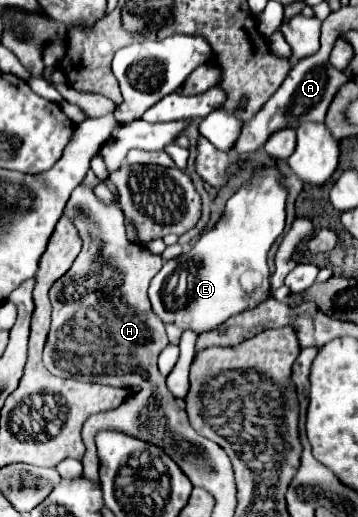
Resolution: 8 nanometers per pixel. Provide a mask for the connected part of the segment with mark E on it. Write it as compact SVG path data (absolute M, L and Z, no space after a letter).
M276 170L256 172L252 182L242 186L226 202L226 210L224 210L222 218L214 224L214 228L204 230L200 234L198 242L192 246L190 252L164 260L164 266L152 278L150 288L148 288L148 296L150 296L152 310L156 312L156 316L164 324L174 324L180 330L192 330L200 336L200 334L210 332L216 326L224 324L224 320L228 320L230 316L256 308L258 304L262 304L268 298L284 302L288 290L286 288L272 290L270 268L268 268L268 250L272 248L272 244L284 230L284 220L286 220L284 204L286 204L286 188L280 184L278 172Z

